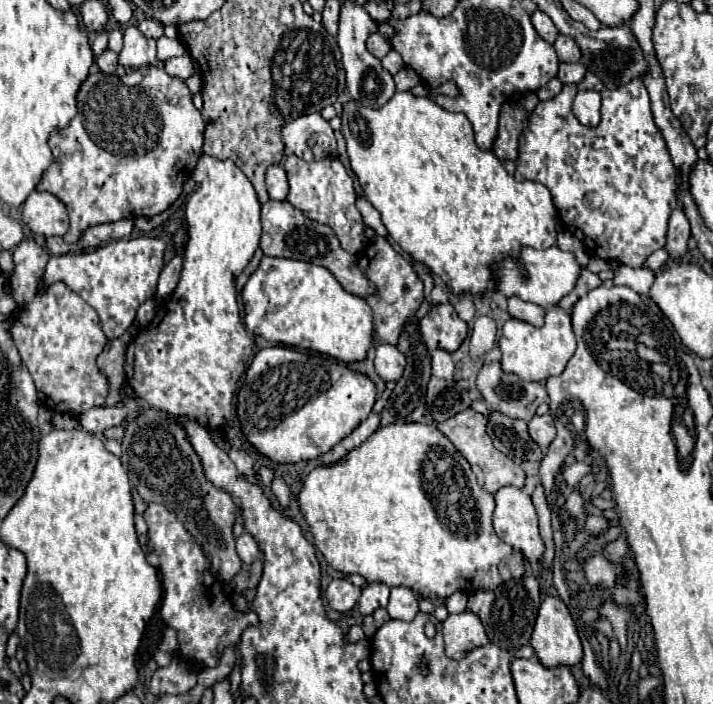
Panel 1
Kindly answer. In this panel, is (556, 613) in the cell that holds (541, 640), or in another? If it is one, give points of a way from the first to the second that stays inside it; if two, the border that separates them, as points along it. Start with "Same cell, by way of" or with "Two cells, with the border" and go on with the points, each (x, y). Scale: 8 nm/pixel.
Same cell, by way of (552, 627)

